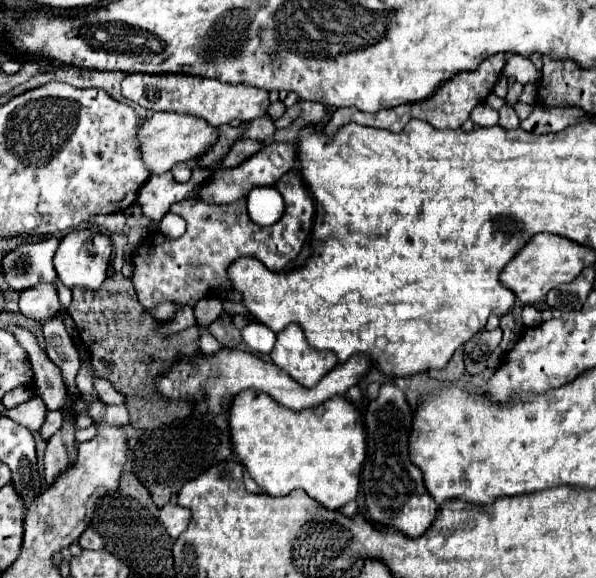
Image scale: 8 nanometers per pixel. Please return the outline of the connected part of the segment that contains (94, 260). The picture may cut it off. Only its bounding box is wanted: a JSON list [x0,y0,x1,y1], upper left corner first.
[55,230,113,290]

